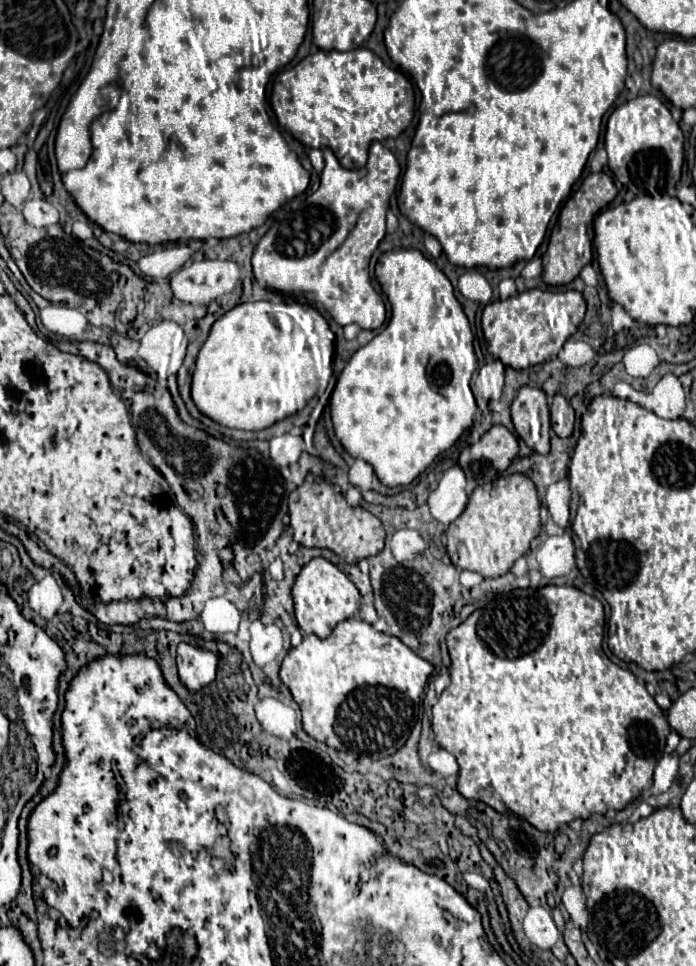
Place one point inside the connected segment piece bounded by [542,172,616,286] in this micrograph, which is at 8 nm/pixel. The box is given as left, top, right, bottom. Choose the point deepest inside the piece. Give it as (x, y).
(566, 256)

